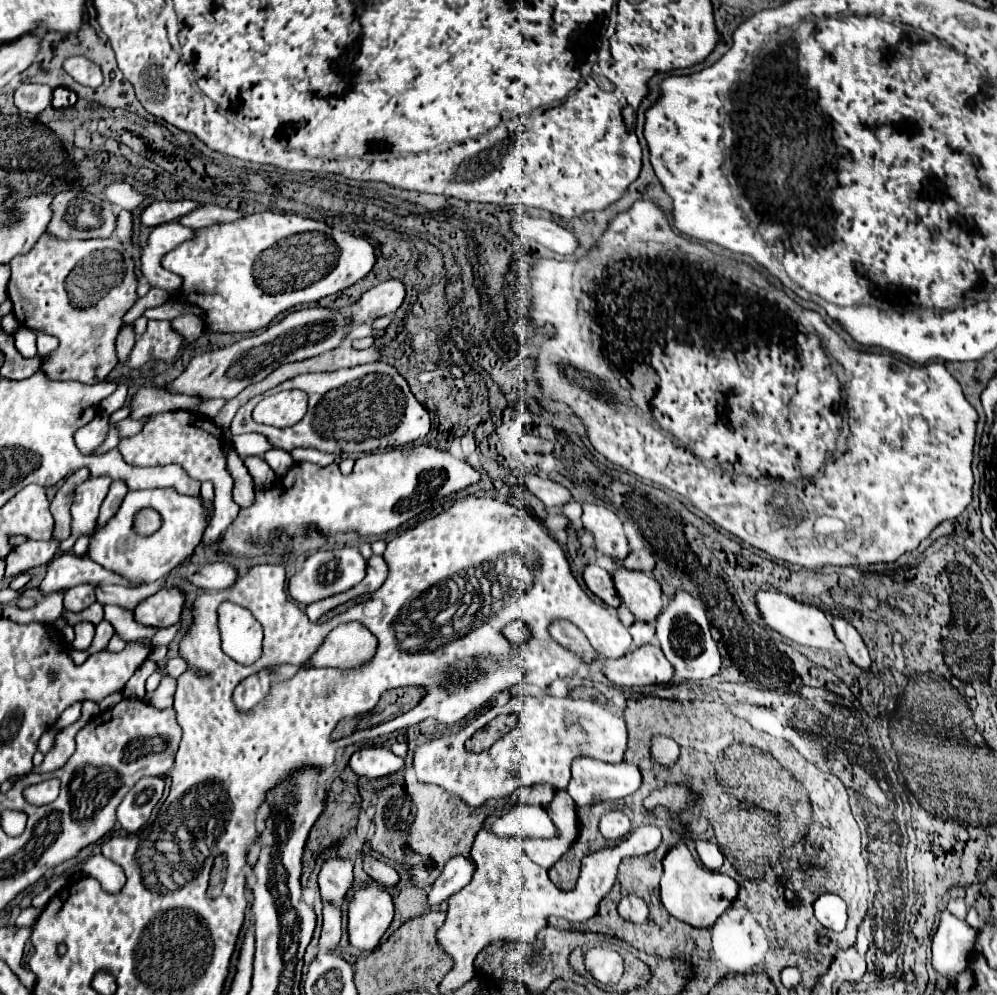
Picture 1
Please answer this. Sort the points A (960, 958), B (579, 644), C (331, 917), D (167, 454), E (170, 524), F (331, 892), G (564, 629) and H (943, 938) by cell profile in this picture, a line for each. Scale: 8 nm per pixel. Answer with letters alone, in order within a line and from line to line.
A H
B G
C
D
E
F

